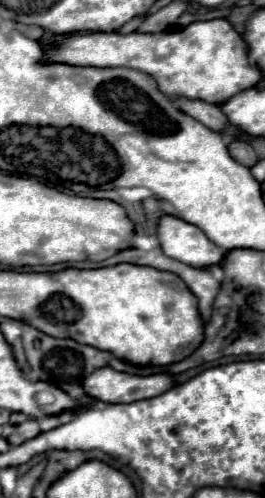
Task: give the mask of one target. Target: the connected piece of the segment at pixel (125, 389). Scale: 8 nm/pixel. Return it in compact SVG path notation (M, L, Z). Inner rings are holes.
M99 368L83 380L83 388L89 396L103 402L137 402L155 398L167 392L175 384L171 374L151 374L151 376L133 376L127 372L117 372L113 368Z

